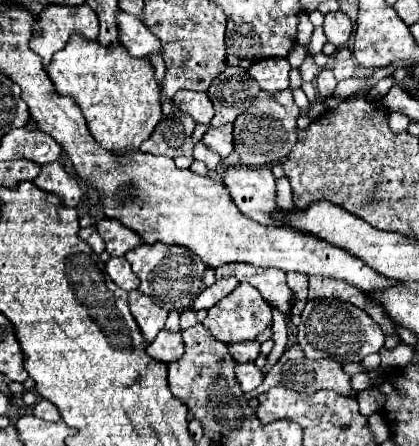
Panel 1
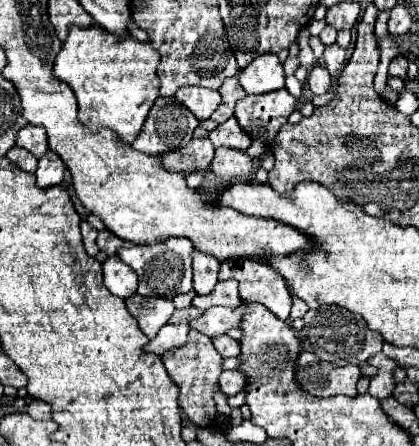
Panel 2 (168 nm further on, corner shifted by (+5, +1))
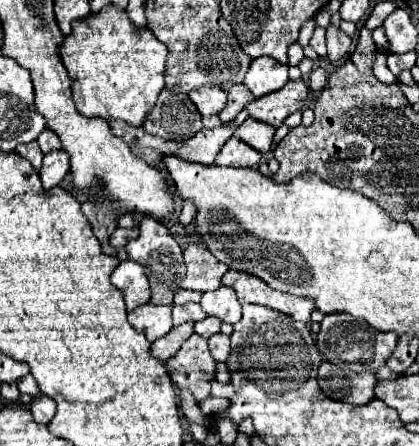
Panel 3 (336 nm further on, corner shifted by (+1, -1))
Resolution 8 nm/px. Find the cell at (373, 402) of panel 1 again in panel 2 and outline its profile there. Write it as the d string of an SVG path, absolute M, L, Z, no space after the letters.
M383 352L371 356L369 360L373 366L379 368L379 372L371 378L371 384L369 384L369 394L371 396L377 396L377 400L383 400L387 396L393 394L393 388L395 388L395 382L393 382L393 370L395 370L395 362L389 360L387 356L383 356Z

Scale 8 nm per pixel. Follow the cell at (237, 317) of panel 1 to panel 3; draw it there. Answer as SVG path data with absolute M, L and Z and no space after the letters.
M211 316L211 318L205 318L205 320L201 320L201 322L195 324L195 334L203 336L203 338L211 338L213 334L219 332L219 328L221 328L221 320Z

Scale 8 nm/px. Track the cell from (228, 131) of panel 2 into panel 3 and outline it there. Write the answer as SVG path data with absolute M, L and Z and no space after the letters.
M247 118L235 132L235 138L243 140L245 144L253 146L257 152L267 154L271 150L275 136L275 128L267 126L263 122L255 122L255 118Z

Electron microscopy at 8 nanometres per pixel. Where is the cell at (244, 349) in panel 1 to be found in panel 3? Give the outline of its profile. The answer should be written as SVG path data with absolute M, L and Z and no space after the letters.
M213 334L209 340L209 352L211 352L211 356L217 360L217 362L225 362L227 360L227 356L229 356L229 352L231 352L231 346L229 346L229 336L225 336L225 334Z

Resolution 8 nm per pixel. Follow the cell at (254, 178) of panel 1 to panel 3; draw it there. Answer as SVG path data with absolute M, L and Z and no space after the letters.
M231 138L215 158L219 166L235 166L235 168L257 168L261 154L253 150L249 144L241 142L239 138Z

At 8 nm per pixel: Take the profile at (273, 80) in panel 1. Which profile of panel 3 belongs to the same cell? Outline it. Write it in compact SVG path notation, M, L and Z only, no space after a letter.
M261 56L251 62L243 84L253 92L255 98L259 98L259 96L277 92L287 84L287 80L289 80L287 66L275 62L269 56Z

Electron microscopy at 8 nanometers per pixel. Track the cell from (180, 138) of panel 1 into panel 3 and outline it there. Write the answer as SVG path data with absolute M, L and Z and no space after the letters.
M163 88L157 104L147 114L143 128L153 136L181 142L195 136L203 124L199 110L187 94L171 94L171 90Z

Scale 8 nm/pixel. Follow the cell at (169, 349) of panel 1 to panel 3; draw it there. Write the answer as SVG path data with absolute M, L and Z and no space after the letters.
M187 322L187 324L181 324L177 328L171 328L163 338L157 338L153 344L151 344L151 354L165 362L167 358L175 356L179 352L179 348L183 346L183 342L193 334L193 324Z

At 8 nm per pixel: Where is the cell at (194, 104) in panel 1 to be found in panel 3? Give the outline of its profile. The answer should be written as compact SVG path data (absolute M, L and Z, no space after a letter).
M199 88L199 90L191 90L189 96L195 102L195 106L201 112L201 116L219 114L225 108L225 104L227 104L227 92L223 92L219 88Z

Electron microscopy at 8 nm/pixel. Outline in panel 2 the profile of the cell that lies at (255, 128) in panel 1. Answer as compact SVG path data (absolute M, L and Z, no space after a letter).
M283 88L239 100L235 106L235 118L253 140L263 138L269 146L295 108L297 100Z

